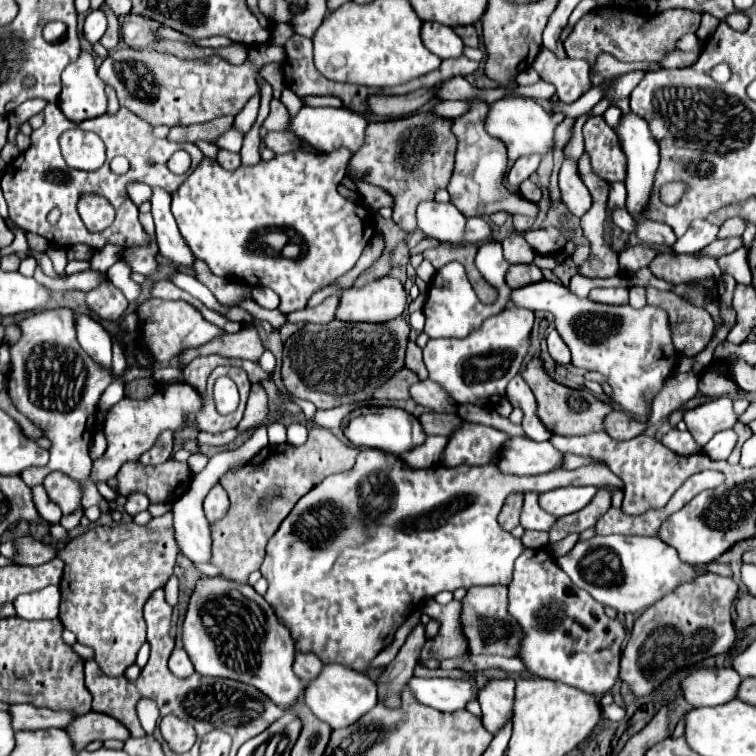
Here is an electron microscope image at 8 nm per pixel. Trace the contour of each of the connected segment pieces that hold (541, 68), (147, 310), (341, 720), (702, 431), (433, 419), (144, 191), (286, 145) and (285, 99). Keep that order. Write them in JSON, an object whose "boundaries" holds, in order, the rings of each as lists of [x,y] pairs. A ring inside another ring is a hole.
{"boundaries":[[[[546,47],[540,49],[532,67],[544,81],[550,81],[556,87],[556,95],[564,103],[574,103],[578,97],[590,90],[590,65],[586,61],[574,59],[556,59]]],[[[148,299],[138,305],[140,315],[140,341],[154,353],[154,357],[162,361],[170,361],[176,353],[190,347],[202,347],[204,343],[226,335],[226,331],[208,323],[196,307],[186,301],[168,301],[168,299]]],[[[324,665],[320,677],[308,683],[304,701],[320,721],[326,721],[332,729],[342,729],[346,725],[354,725],[364,713],[368,713],[378,703],[376,683],[368,675],[348,669],[344,665]]],[[[726,395],[710,399],[684,413],[688,431],[692,433],[698,445],[706,445],[716,433],[732,429],[738,423],[738,419],[740,415],[734,411],[732,399]]],[[[424,413],[418,419],[428,435],[446,435],[448,437],[462,425],[462,419],[456,413]]],[[[130,181],[126,189],[128,189],[130,199],[132,199],[136,205],[140,205],[142,201],[148,201],[148,199],[150,199],[150,185],[146,185],[146,183]]],[[[270,131],[264,137],[264,145],[274,153],[288,153],[300,149],[300,141],[290,131]]],[[[284,89],[284,91],[282,91],[280,101],[286,105],[286,109],[288,109],[288,113],[290,113],[292,117],[294,117],[302,107],[304,107],[304,99],[298,97],[296,93],[292,93],[290,89]]]]}

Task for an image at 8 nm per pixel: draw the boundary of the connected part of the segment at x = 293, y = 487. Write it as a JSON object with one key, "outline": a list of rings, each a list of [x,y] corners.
{"outline":[[[312,427],[304,445],[268,445],[242,469],[228,473],[220,483],[228,491],[230,509],[228,515],[212,527],[212,565],[220,567],[226,579],[248,583],[248,575],[260,569],[264,561],[268,539],[276,533],[298,499],[328,475],[350,469],[358,453],[358,447],[342,443],[328,429]]]}

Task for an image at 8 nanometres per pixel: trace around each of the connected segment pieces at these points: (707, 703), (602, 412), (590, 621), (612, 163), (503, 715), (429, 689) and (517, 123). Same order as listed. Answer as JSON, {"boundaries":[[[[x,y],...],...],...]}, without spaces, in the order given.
{"boundaries":[[[[732,667],[698,671],[684,681],[684,699],[692,707],[716,707],[736,699],[742,677]]],[[[532,359],[526,365],[526,369],[522,371],[522,377],[528,383],[528,387],[532,389],[536,403],[538,403],[538,417],[550,433],[554,433],[554,435],[588,435],[588,433],[596,433],[596,431],[606,431],[604,417],[612,411],[610,403],[596,399],[588,389],[578,391],[578,389],[568,389],[564,385],[554,383],[546,375],[540,359]]],[[[526,549],[516,559],[514,579],[508,585],[508,611],[524,629],[520,659],[538,677],[604,695],[618,677],[626,631],[616,619],[606,617],[604,607],[590,593],[572,585],[554,561],[548,549]]],[[[590,117],[584,127],[584,143],[590,153],[592,171],[604,181],[620,181],[626,177],[626,157],[616,143],[616,133],[610,133],[604,117]]],[[[494,679],[480,689],[482,725],[494,735],[504,721],[514,717],[514,679]]],[[[412,677],[406,687],[410,689],[412,695],[416,695],[416,701],[422,701],[422,705],[430,705],[438,711],[458,711],[466,707],[466,701],[474,697],[472,685],[466,681],[456,681],[456,679],[440,679],[440,677]]],[[[504,97],[504,99],[496,101],[494,105],[490,105],[490,113],[488,113],[488,119],[486,119],[486,129],[492,137],[502,139],[506,143],[510,159],[520,159],[520,157],[534,155],[534,153],[544,157],[546,153],[552,153],[556,149],[554,133],[556,133],[556,127],[560,125],[562,119],[564,119],[564,115],[546,111],[534,99]]]]}

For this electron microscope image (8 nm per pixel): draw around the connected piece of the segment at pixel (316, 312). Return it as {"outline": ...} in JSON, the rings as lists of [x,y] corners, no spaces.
{"outline":[[[330,295],[318,307],[290,313],[288,315],[288,321],[290,323],[294,323],[294,321],[296,323],[300,323],[300,321],[304,321],[304,323],[328,323],[328,321],[334,321],[336,319],[338,305],[340,305],[340,297],[338,295]]]}

